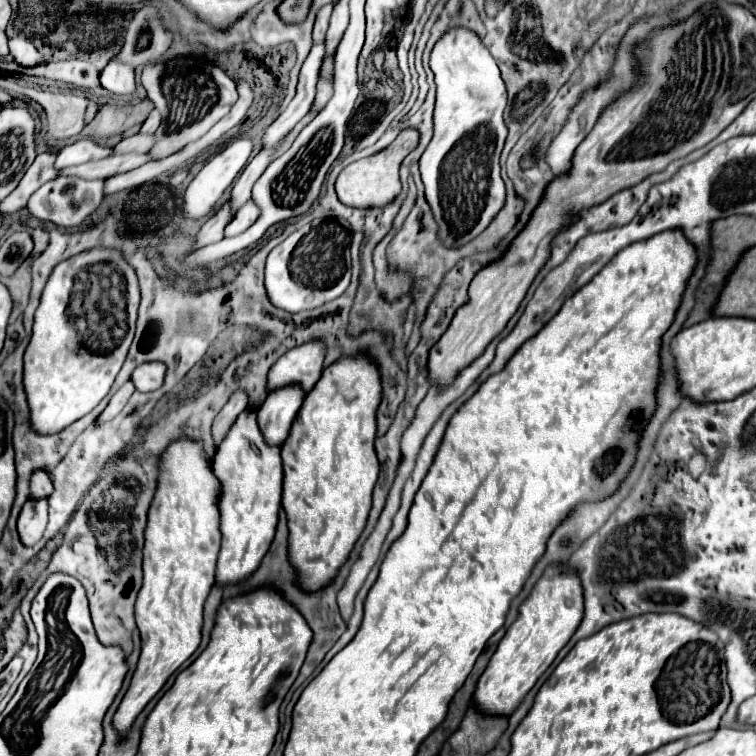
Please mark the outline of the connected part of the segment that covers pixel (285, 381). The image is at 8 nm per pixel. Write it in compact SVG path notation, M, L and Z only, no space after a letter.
M308 342L286 352L274 362L268 372L266 390L278 390L286 386L300 386L304 394L312 390L322 374L322 346L318 342Z

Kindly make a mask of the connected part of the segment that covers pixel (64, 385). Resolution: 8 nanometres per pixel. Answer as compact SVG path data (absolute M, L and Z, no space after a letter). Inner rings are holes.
M106 248L76 254L58 264L48 278L34 316L22 376L30 426L38 434L58 434L78 418L86 416L108 394L118 370L122 368L134 338L140 294L132 268L126 270L126 274L112 268L118 266L118 254L118 250ZM80 272L82 278L76 278Z

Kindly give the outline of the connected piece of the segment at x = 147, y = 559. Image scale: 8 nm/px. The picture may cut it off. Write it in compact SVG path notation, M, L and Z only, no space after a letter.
M188 440L172 442L160 458L160 484L144 532L144 580L134 606L134 618L142 640L140 658L112 720L122 740L144 706L200 644L202 606L214 586L214 562L220 542L214 498L218 498L218 482L214 482L202 446Z

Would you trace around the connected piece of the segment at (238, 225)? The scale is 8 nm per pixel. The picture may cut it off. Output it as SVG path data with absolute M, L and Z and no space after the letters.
M248 200L246 206L240 208L240 212L236 214L236 218L226 226L224 236L238 236L238 234L242 234L246 228L250 228L256 222L258 214L260 214L258 206L252 200Z

